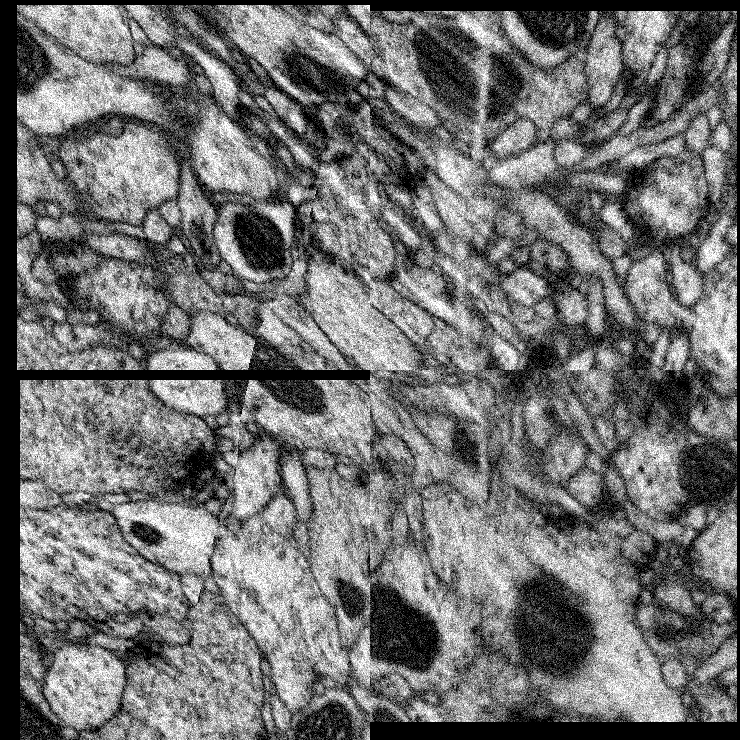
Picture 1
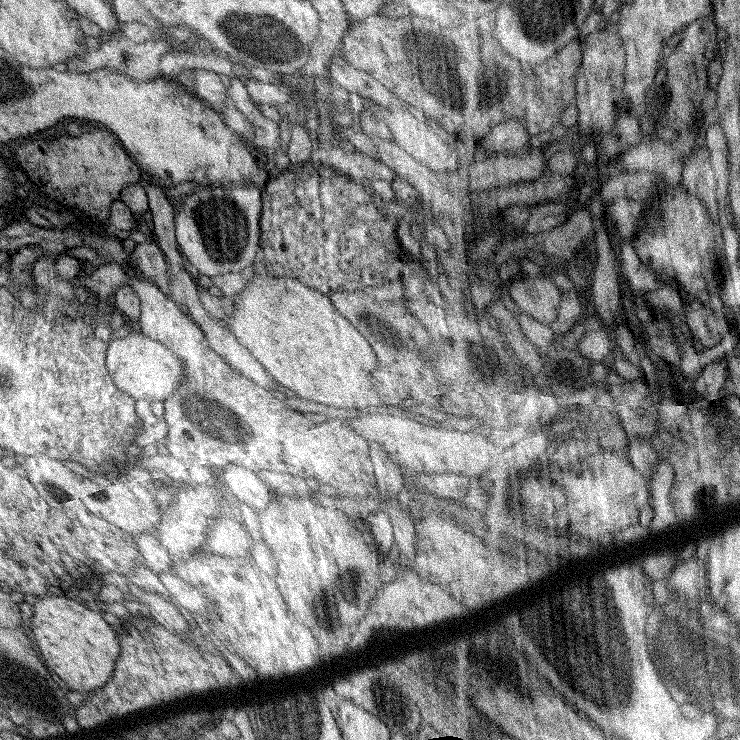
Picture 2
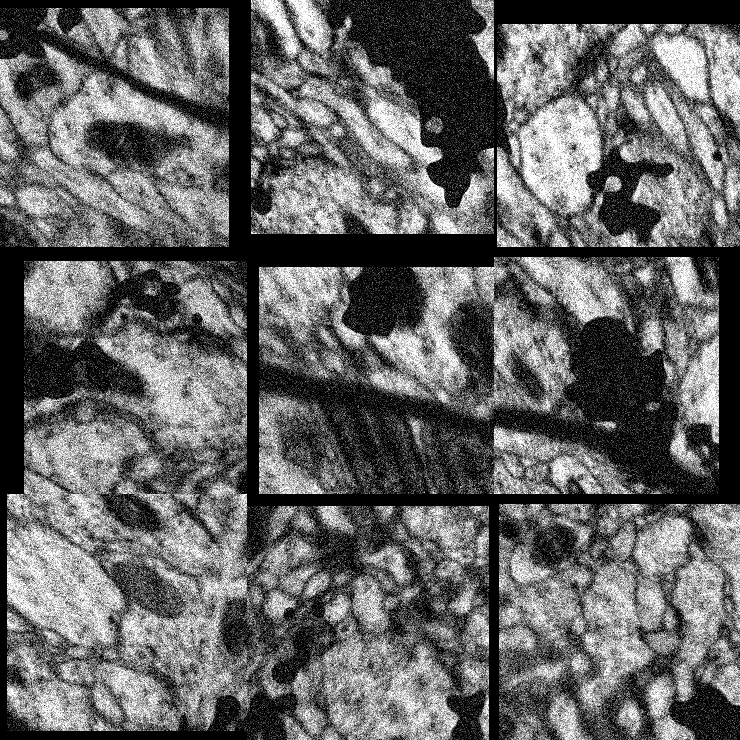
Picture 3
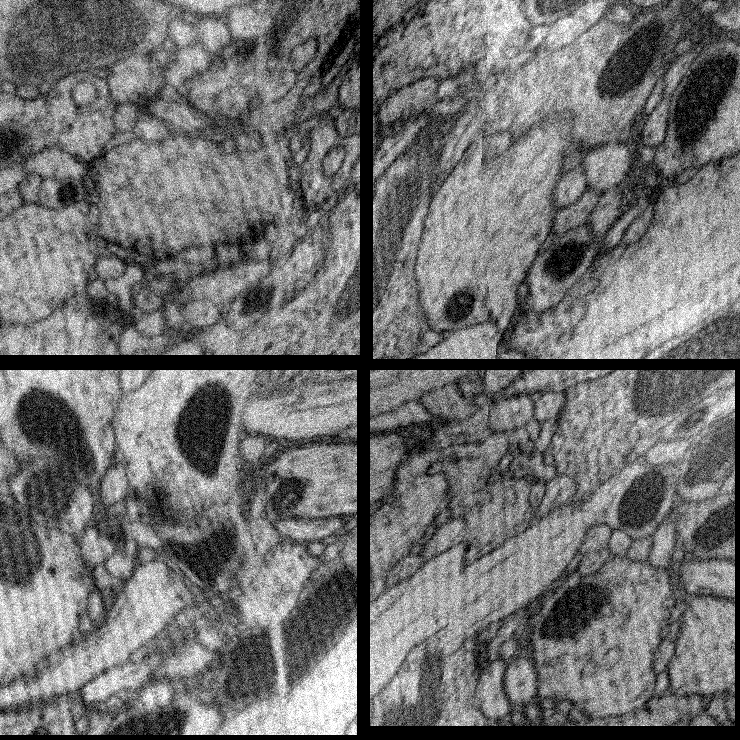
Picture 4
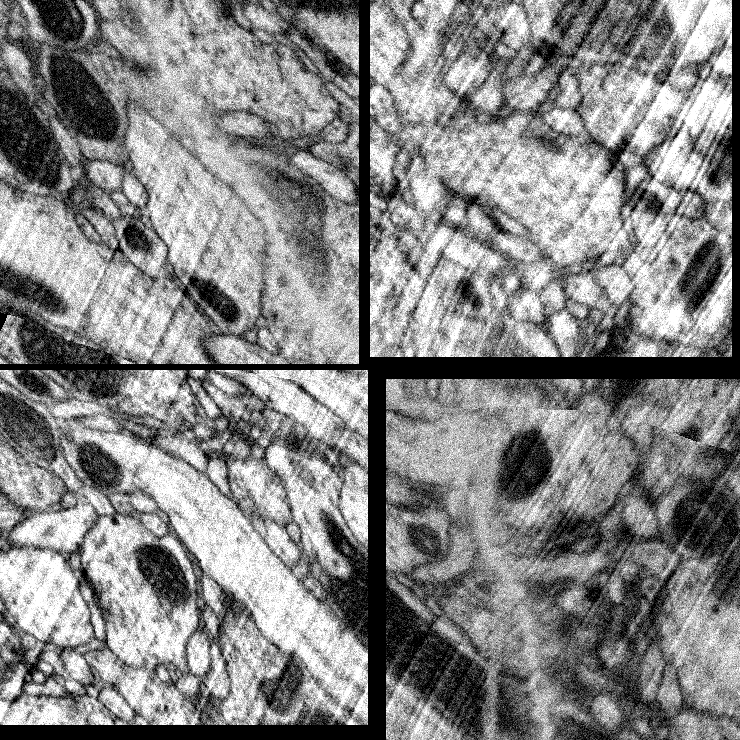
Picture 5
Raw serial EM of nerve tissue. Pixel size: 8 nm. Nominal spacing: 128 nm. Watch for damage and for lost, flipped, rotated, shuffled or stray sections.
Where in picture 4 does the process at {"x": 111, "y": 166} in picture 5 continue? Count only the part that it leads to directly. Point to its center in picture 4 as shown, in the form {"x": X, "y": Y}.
{"x": 605, "y": 167}

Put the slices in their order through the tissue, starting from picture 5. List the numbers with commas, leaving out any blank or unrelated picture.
5, 4, 3, 2, 1

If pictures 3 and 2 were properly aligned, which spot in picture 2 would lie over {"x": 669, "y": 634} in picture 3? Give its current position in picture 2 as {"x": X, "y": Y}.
{"x": 651, "y": 123}

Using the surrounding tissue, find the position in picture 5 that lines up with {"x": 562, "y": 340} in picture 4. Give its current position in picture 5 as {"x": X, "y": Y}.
{"x": 151, "y": 322}

